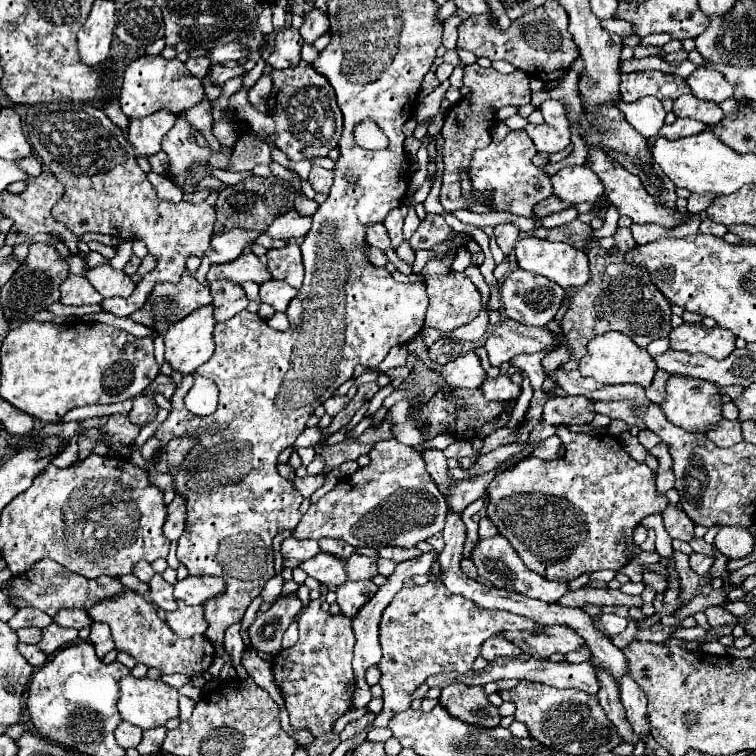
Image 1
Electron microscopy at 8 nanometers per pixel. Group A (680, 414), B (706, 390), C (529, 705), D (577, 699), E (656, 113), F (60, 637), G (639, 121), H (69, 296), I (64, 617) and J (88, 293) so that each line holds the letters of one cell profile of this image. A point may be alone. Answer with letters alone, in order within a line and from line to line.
A B
C D
E G
F
H J
I

